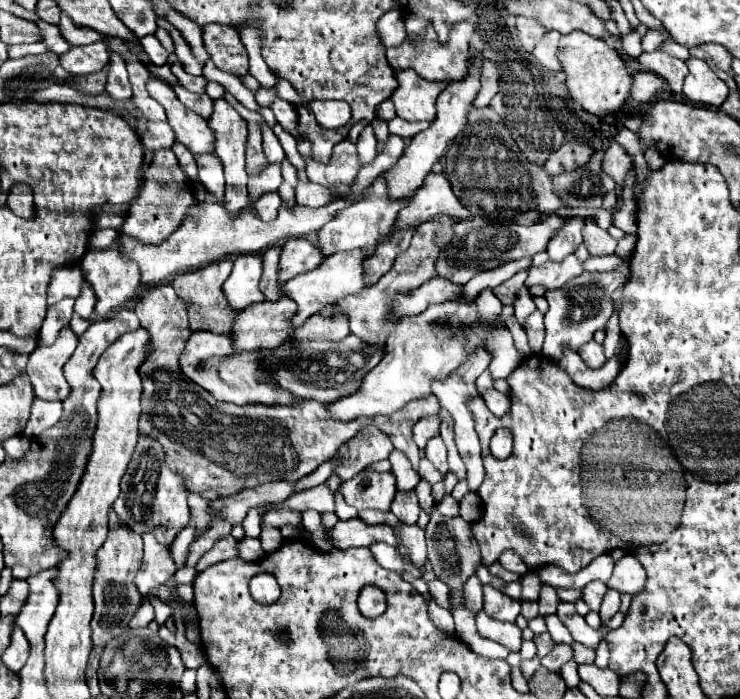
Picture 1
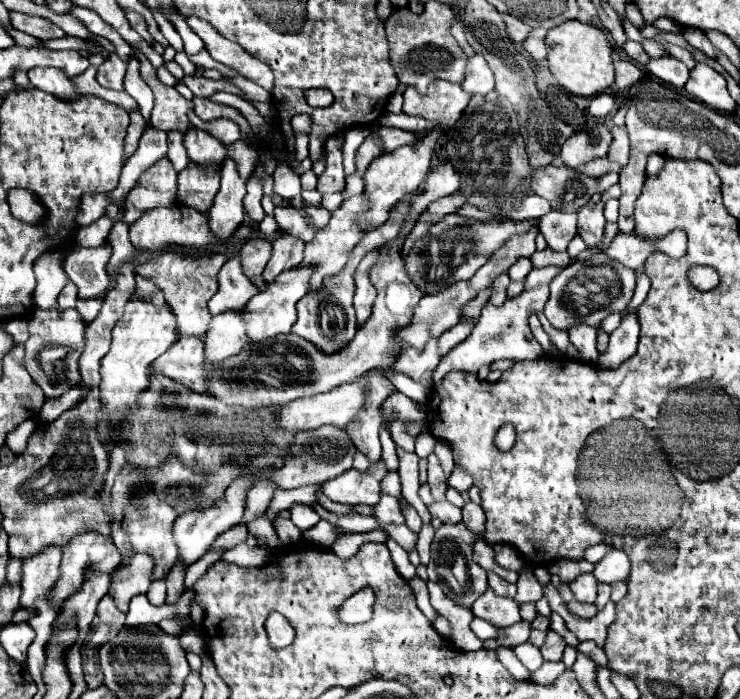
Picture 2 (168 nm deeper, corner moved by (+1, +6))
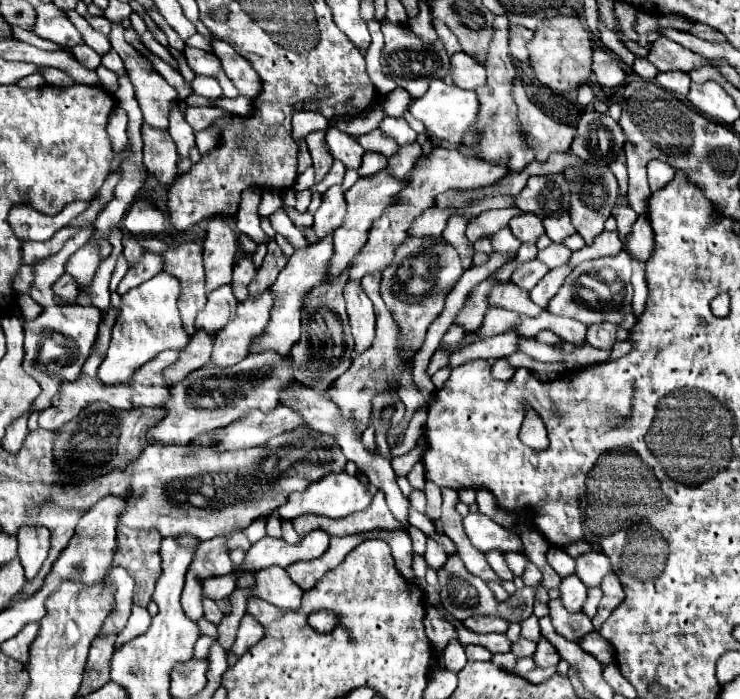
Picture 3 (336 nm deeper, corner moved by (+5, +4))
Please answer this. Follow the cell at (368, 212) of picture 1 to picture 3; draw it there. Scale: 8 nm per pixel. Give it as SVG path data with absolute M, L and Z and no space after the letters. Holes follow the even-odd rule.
M331 236L319 240L317 244L305 248L305 250L295 250L295 254L289 258L287 266L281 270L279 278L271 286L271 290L275 290L275 306L271 308L271 322L267 324L267 330L263 330L263 334L259 334L259 338L255 338L255 342L251 342L253 344L251 352L273 350L279 356L289 356L291 346L297 344L299 336L301 336L303 300L311 288L315 288L315 286L319 286L319 282L323 282L323 276L325 276L325 270L329 266L331 256L333 256Z

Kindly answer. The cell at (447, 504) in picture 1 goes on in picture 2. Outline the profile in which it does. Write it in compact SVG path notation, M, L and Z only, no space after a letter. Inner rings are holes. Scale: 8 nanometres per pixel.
M443 500L443 502L433 502L429 506L429 512L433 516L437 516L441 522L449 522L449 524L455 524L461 520L461 510L457 506L453 506L451 502Z

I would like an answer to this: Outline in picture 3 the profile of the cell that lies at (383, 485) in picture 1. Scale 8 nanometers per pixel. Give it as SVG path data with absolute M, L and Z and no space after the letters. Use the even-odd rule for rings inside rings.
M347 472L327 474L319 482L313 482L307 490L291 494L289 502L279 508L279 516L283 520L293 520L293 518L303 516L303 514L319 514L319 516L327 516L327 518L345 518L353 512L365 510L371 504L371 498L375 496L375 492L377 492L375 486L369 484L365 488L355 476L349 476Z

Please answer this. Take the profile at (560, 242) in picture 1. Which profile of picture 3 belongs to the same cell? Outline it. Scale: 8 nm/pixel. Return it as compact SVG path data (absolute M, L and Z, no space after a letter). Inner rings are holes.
M569 214L547 216L547 218L543 218L543 226L545 226L547 236L553 242L563 242L567 236L571 236L575 232L575 228L573 228L573 224L569 220Z

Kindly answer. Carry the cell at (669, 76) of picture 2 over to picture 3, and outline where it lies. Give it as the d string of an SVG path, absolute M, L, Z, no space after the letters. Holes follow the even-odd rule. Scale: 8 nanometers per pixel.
M661 72L655 80L659 86L673 90L673 92L679 92L679 94L687 94L687 90L691 86L689 74L683 74L683 72Z

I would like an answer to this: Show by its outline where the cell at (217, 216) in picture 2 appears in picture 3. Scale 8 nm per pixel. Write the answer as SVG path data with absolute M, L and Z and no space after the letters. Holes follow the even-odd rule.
M213 218L207 226L207 236L203 242L207 292L231 282L235 254L237 254L237 238L231 230L231 224L223 218Z

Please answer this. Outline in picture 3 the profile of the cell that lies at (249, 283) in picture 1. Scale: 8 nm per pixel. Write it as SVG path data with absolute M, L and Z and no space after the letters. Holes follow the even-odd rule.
M229 284L213 290L207 296L205 308L197 314L195 330L209 330L209 334L217 334L231 318L235 318L237 304L239 302L233 296L233 290Z

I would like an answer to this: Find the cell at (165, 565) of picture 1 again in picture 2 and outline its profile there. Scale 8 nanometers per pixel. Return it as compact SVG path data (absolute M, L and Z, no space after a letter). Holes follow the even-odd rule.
M135 554L125 566L121 566L111 582L111 594L115 598L115 604L121 612L127 612L129 600L135 594L145 594L151 584L151 572L153 572L153 560L151 556Z

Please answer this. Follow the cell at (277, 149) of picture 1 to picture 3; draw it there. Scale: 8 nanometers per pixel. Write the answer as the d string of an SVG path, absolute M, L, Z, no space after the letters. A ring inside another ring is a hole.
M302 111L292 116L292 137L297 144L309 133L328 127L328 120L318 112Z

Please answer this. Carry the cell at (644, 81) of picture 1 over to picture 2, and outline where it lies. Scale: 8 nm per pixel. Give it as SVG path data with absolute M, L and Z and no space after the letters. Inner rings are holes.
M615 60L615 84L619 90L627 90L643 80L643 70L629 60Z

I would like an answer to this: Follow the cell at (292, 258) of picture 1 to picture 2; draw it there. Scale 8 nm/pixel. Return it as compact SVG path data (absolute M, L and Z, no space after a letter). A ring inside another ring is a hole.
M279 234L273 240L273 256L263 272L265 282L275 280L275 276L283 270L299 266L303 262L303 248L305 242L301 238L295 238L291 234Z

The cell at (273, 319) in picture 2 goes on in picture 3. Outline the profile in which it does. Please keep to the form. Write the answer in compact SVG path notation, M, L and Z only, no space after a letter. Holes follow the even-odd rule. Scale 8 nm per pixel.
M267 290L257 298L247 298L239 304L237 316L223 326L221 334L215 334L213 354L209 366L229 368L241 362L251 346L251 338L261 334L269 322L273 306L273 294Z

